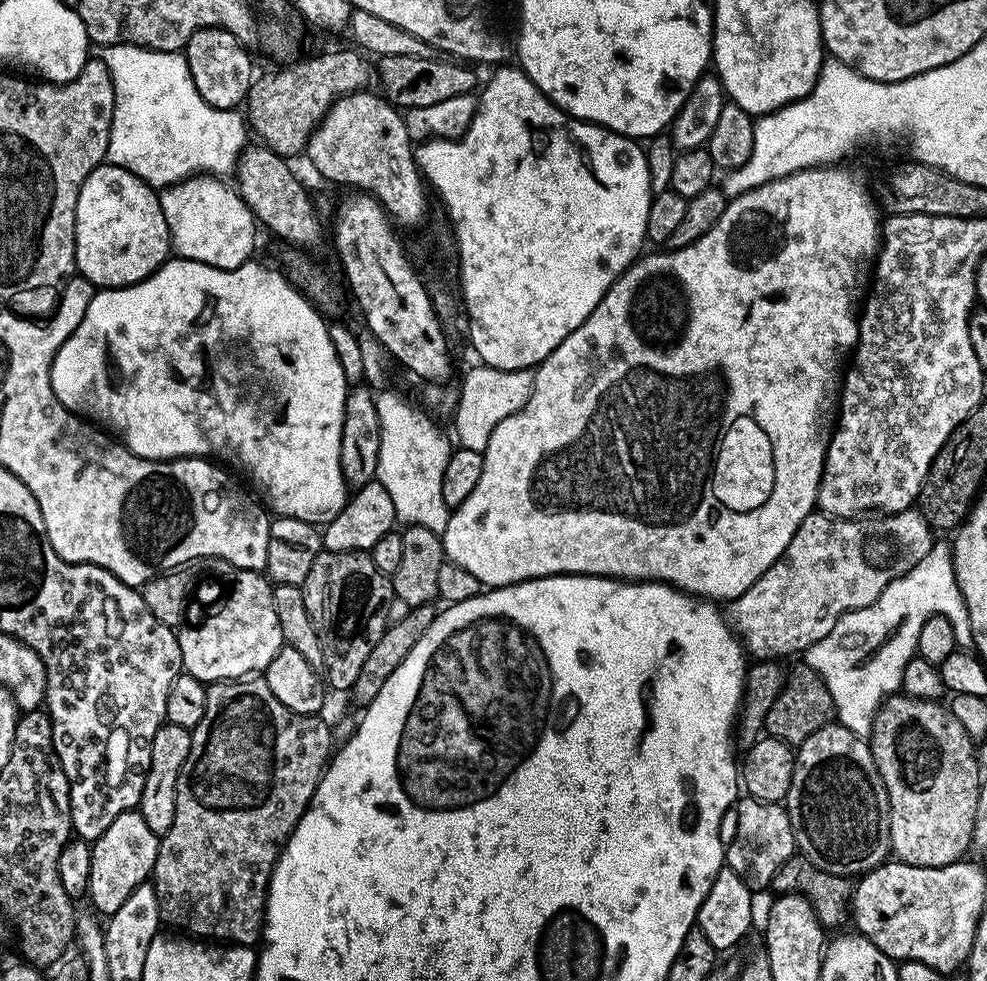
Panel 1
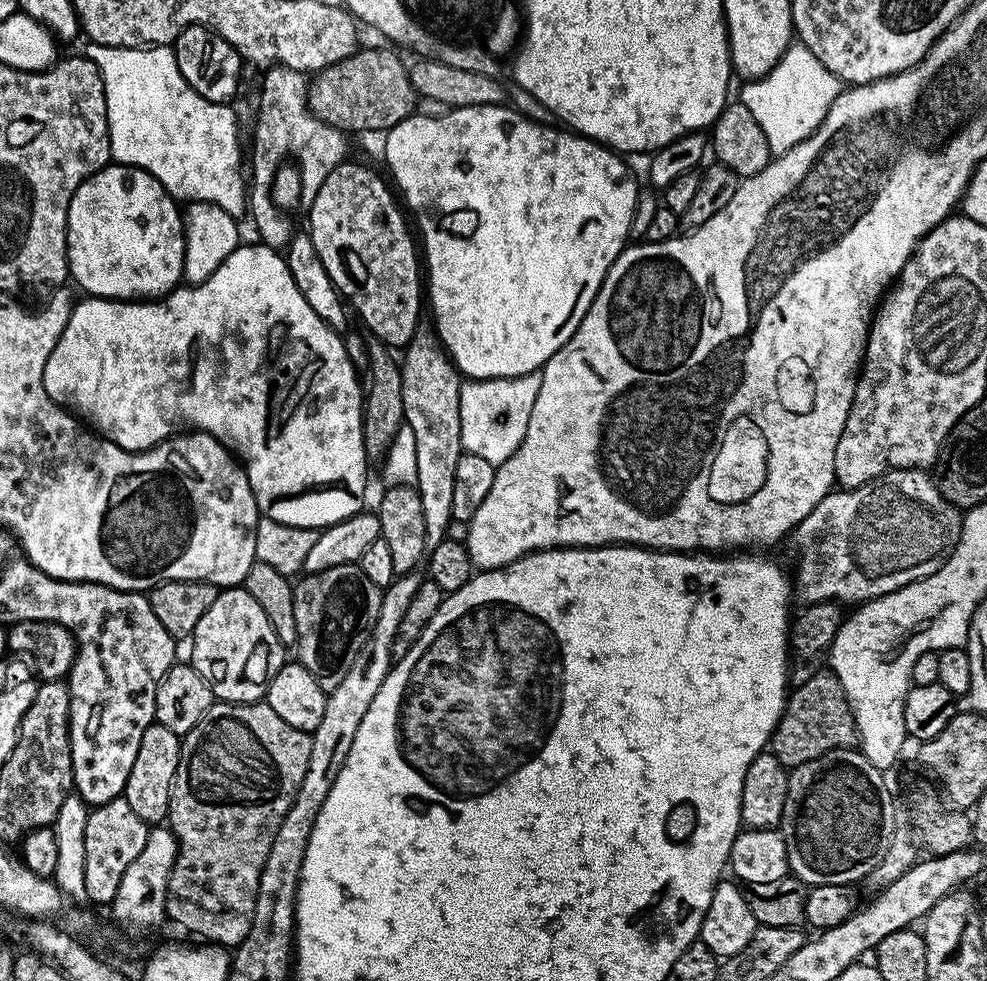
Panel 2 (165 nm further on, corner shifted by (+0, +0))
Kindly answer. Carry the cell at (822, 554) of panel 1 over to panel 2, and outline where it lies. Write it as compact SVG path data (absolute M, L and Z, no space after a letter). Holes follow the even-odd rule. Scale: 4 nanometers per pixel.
M894 468L857 488L828 492L826 498L802 518L790 536L800 555L796 576L794 572L795 595L799 599L801 596L805 605L834 600L844 606L856 606L877 600L938 571L960 540L961 523L961 509L946 502L935 479L918 468Z

